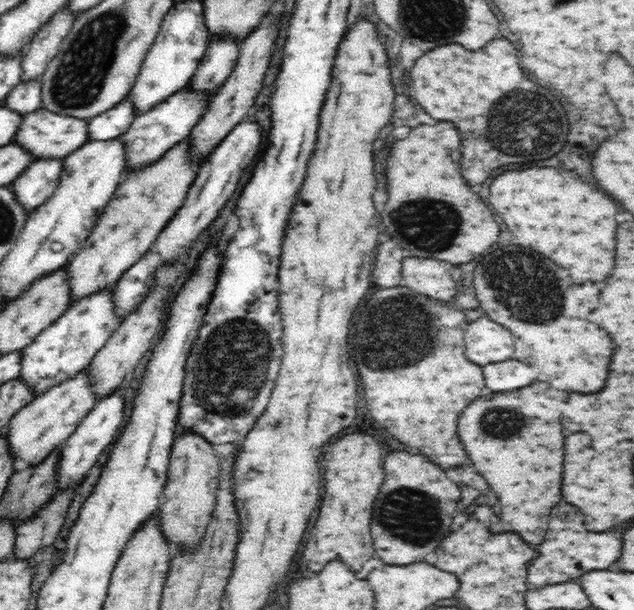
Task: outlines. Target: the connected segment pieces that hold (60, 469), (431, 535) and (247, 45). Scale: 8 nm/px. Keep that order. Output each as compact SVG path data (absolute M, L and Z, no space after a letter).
M114 394L110 397L101 399L96 403L88 416L85 416L79 427L65 440L59 447L59 464L57 466L57 490L62 491L74 484L78 485L79 481L90 472L90 469L104 448L113 442L119 435L118 430L124 424L124 409L127 408L127 401L122 399L120 394Z
M392 452L384 458L386 480L380 488L380 496L376 496L374 512L372 512L372 538L376 556L386 565L406 566L414 562L422 562L426 554L434 552L440 540L450 534L452 514L456 512L456 504L460 501L461 486L446 476L445 470L436 466L424 456L414 456L408 452Z
M268 13L263 23L254 28L248 38L239 42L239 58L232 74L226 78L226 82L222 84L216 94L210 98L207 110L201 116L198 124L192 129L189 136L189 154L193 162L204 162L210 156L212 150L224 140L224 136L228 136L232 132L232 128L236 124L240 124L240 120L244 120L244 116L252 110L252 105L258 92L262 88L262 82L268 70L270 57L275 49L274 42L278 36L279 18L276 15Z

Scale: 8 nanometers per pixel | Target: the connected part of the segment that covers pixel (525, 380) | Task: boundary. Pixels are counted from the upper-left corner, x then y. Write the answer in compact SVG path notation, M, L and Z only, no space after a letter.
M508 360L508 362L484 366L484 378L486 378L486 386L492 392L506 392L528 386L538 376L532 366L522 364L518 360Z

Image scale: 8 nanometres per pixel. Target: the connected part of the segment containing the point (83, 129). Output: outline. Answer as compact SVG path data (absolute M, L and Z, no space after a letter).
M40 108L23 115L20 126L13 136L13 142L27 150L34 159L66 158L80 146L84 146L88 138L88 120L80 120L73 116L54 114L45 108Z

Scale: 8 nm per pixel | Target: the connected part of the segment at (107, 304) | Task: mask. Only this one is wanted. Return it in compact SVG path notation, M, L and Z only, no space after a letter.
M111 284L104 291L96 292L70 304L60 318L56 318L49 328L40 332L32 344L23 348L19 378L34 391L36 396L45 394L52 386L88 368L97 352L120 327L121 321L113 311L115 309L112 303L114 288L116 284Z

